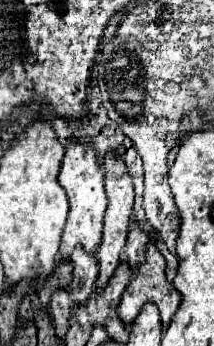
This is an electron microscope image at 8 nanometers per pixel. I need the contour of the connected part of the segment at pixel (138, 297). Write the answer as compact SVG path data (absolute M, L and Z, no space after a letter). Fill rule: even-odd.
M150 242L150 244L148 244L148 250L146 250L146 262L136 270L136 276L132 278L132 282L130 282L128 288L124 290L122 302L120 302L120 306L118 306L118 316L120 316L120 320L124 322L126 330L132 326L134 318L140 314L140 310L142 310L142 306L144 306L146 302L152 302L152 304L156 304L156 306L160 308L162 328L164 328L164 330L168 328L170 318L176 314L176 310L178 310L178 306L180 306L180 294L178 294L178 290L166 280L164 268L166 268L166 262L164 262L160 250L154 246L154 242Z

